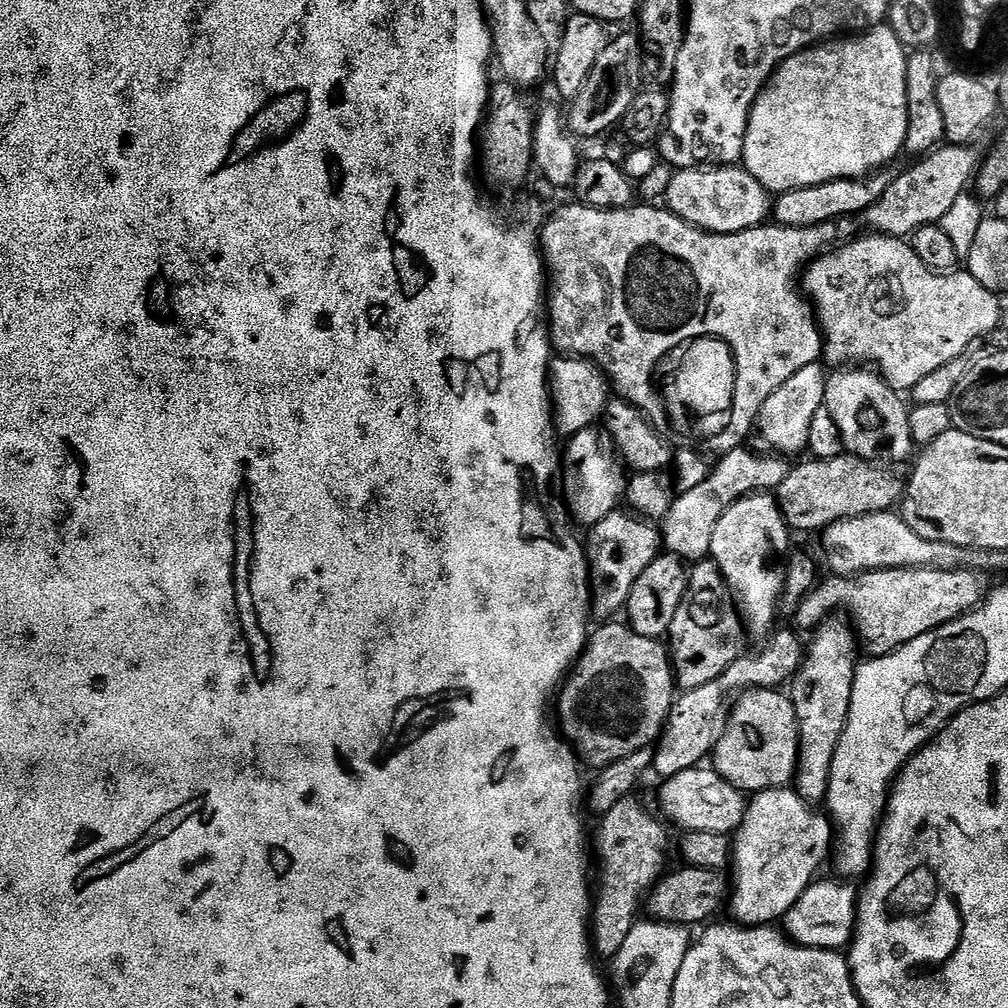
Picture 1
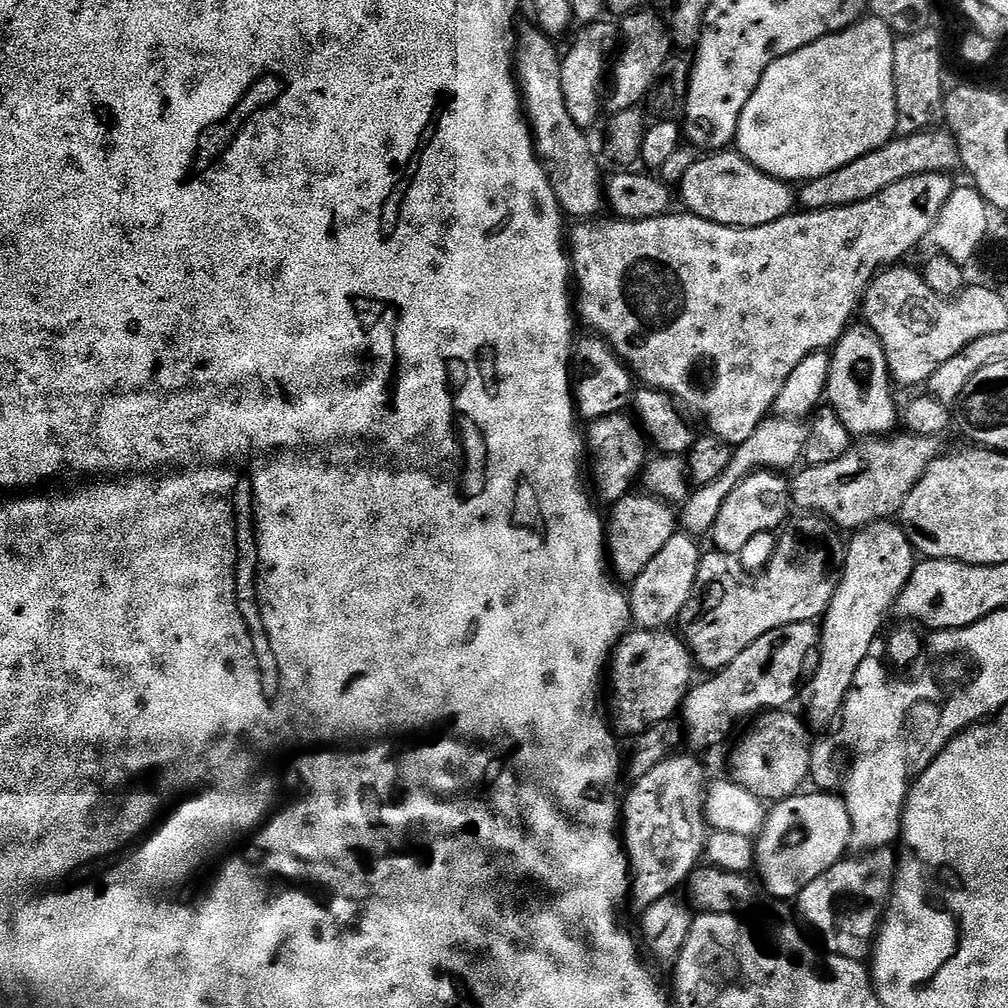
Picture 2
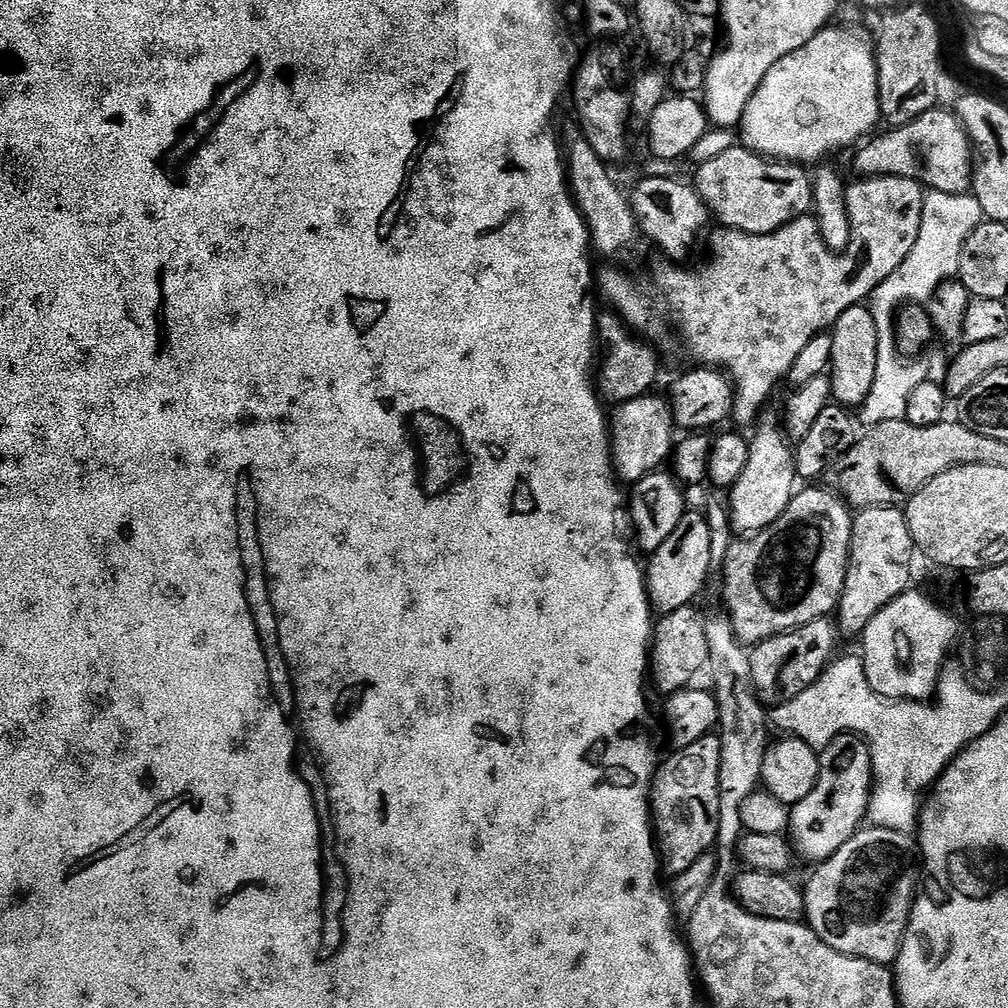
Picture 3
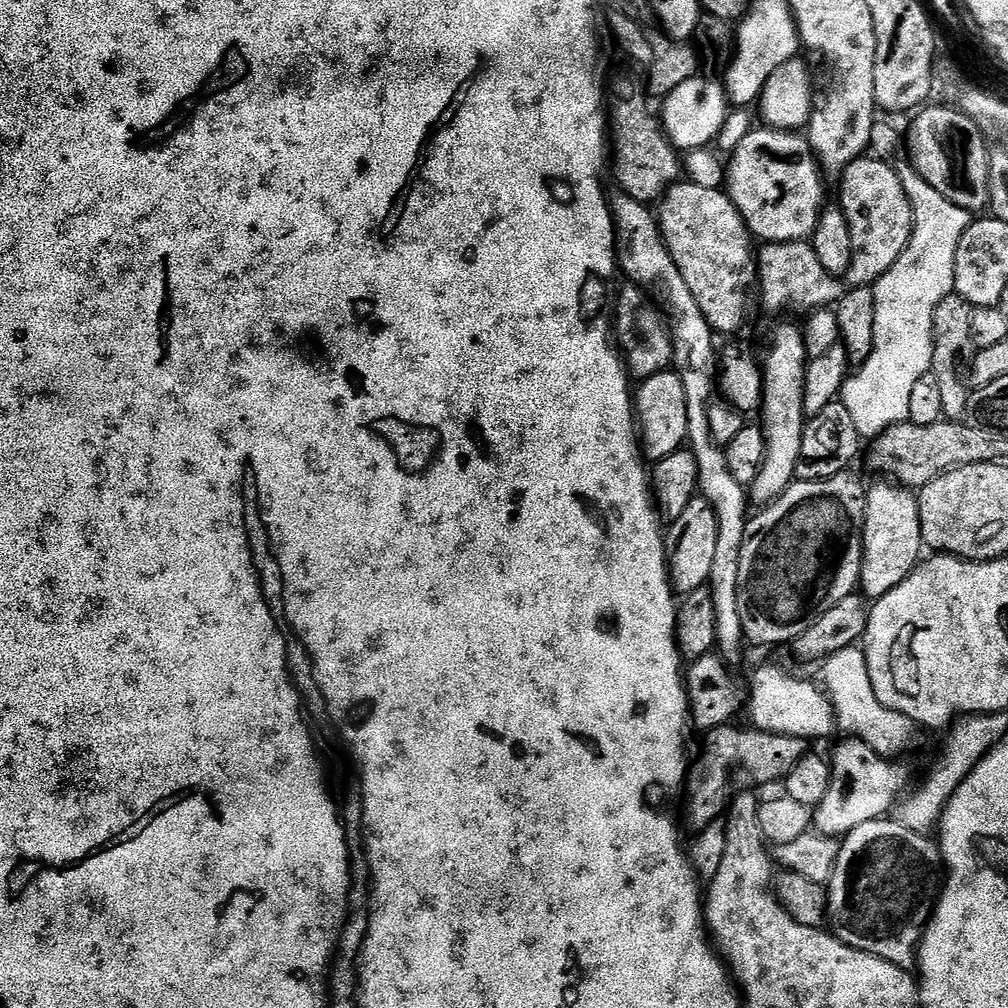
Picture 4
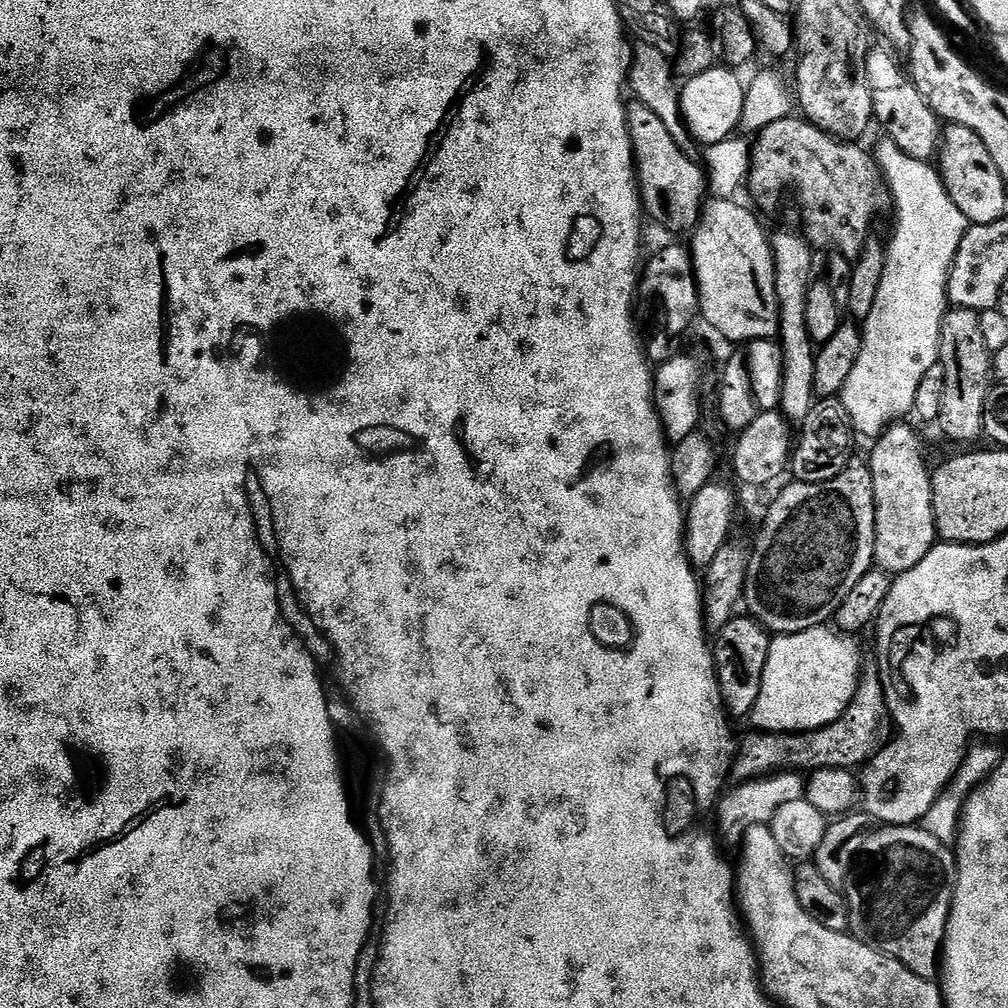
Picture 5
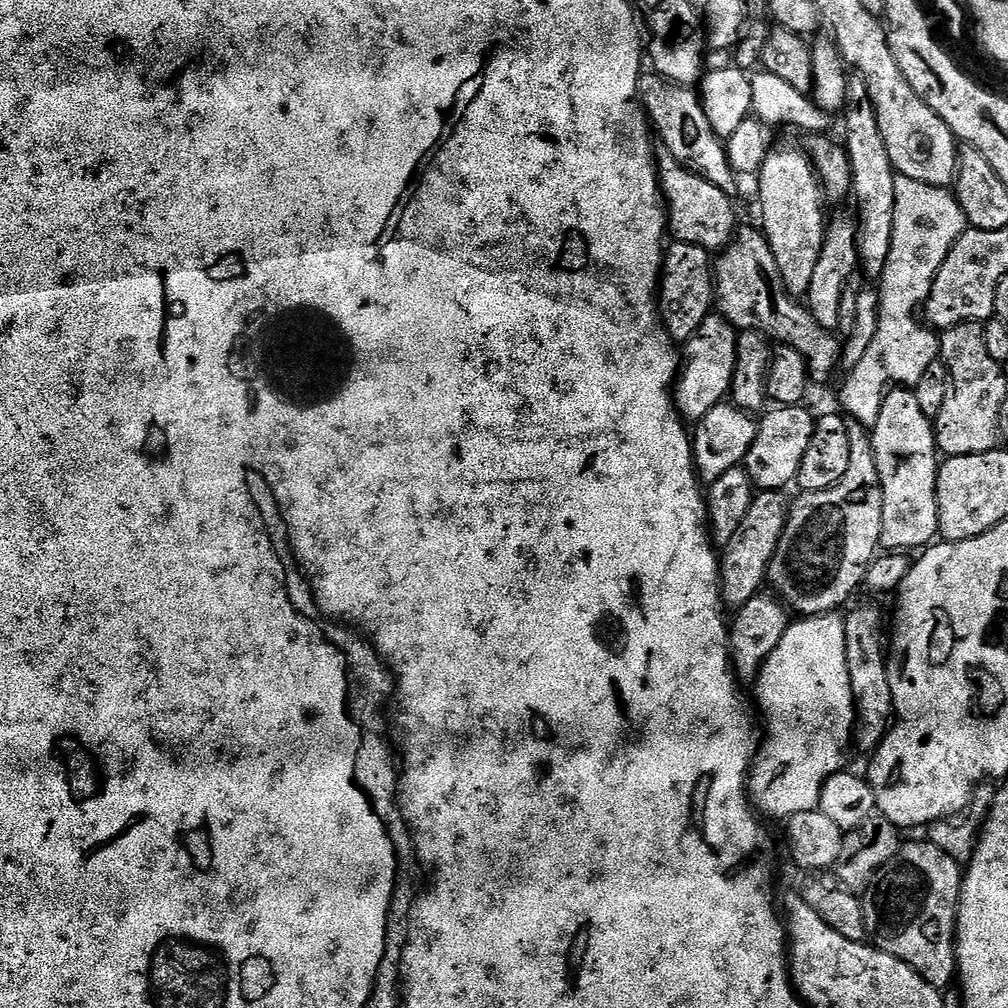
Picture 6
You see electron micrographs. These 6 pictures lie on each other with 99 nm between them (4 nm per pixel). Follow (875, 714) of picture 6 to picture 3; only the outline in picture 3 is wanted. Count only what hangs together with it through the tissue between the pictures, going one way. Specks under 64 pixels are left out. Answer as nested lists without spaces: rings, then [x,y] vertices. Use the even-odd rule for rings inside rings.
[[[713,734],[698,738],[694,746],[677,748],[668,761],[661,763],[652,780],[650,793],[650,816],[654,821],[654,835],[658,841],[658,851],[663,867],[670,870],[673,877],[682,874],[689,866],[694,866],[702,854],[716,848],[718,838],[718,810],[720,809],[720,767],[722,750],[719,735]]]

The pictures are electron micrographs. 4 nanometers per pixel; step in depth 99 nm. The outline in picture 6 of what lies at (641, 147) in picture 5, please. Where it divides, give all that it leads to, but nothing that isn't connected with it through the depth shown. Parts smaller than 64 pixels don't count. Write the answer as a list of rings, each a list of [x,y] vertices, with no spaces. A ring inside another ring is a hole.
[[[661,151],[656,158],[660,178],[660,194],[666,205],[666,224],[677,241],[697,244],[709,250],[723,250],[732,243],[737,231],[736,208],[725,189],[714,186],[706,178],[679,164],[674,154]]]

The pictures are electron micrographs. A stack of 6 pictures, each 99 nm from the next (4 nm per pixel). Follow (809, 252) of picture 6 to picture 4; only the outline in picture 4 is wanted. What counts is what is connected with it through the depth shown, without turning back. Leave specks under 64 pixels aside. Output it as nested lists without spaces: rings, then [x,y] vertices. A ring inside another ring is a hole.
[[[799,323],[780,324],[772,332],[772,349],[768,357],[763,357],[764,397],[758,413],[759,423],[764,429],[766,438],[766,458],[758,472],[758,478],[750,486],[750,500],[753,505],[767,506],[783,494],[796,480],[798,454],[802,454],[802,434],[806,417],[804,415],[804,391],[806,390],[806,370],[808,369],[808,351],[804,345],[804,334]]]

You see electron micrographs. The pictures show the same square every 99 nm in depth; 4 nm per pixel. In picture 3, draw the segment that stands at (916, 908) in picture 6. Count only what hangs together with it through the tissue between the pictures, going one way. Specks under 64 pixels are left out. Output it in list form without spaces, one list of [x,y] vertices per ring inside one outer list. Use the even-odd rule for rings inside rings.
[[[871,826],[859,832],[829,858],[815,865],[816,873],[803,885],[806,923],[826,946],[854,958],[895,965],[912,909],[918,903],[918,840],[898,830]]]

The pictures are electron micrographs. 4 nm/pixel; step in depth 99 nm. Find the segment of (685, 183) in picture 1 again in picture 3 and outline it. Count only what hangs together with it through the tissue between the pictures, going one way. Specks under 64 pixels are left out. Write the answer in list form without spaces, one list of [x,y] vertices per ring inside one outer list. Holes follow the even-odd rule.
[[[743,146],[732,147],[724,154],[711,158],[710,162],[699,165],[695,169],[696,193],[706,202],[709,213],[716,216],[725,228],[733,228],[746,234],[762,234],[769,236],[774,230],[786,226],[798,216],[809,215],[812,205],[812,181],[809,173],[801,165],[786,160],[765,159],[759,152],[751,152]]]

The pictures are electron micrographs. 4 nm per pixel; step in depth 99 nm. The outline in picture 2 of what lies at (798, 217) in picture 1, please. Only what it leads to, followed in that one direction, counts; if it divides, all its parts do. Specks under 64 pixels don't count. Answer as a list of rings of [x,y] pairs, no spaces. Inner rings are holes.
[[[947,130],[896,136],[886,146],[870,154],[862,154],[862,158],[854,158],[854,162],[838,170],[830,170],[830,174],[822,174],[818,178],[807,181],[801,187],[804,189],[799,189],[798,204],[805,212],[850,206],[858,202],[866,202],[866,198],[874,198],[874,194],[882,194],[886,186],[894,186],[894,182],[902,182],[902,178],[914,178],[914,174],[935,172],[948,174],[953,171],[951,168],[960,167],[960,151],[956,139]]]

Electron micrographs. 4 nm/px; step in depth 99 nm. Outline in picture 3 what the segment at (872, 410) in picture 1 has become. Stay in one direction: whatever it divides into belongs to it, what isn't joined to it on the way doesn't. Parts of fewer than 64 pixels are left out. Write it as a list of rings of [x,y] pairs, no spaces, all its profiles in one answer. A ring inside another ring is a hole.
[[[864,302],[850,306],[850,310],[838,318],[830,335],[832,400],[849,410],[859,409],[874,386],[874,374],[878,370],[878,326],[874,326],[871,307]]]

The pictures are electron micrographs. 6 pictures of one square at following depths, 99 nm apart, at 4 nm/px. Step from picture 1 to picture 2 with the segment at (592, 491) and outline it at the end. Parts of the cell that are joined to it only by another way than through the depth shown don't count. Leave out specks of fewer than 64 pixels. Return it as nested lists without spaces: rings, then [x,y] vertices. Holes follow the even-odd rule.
[[[627,411],[598,418],[587,425],[586,460],[590,465],[590,484],[594,492],[596,487],[595,495],[600,495],[605,500],[605,505],[614,505],[633,491],[632,480],[641,479],[649,456],[650,444],[644,429]],[[628,452],[632,452],[632,456]]]

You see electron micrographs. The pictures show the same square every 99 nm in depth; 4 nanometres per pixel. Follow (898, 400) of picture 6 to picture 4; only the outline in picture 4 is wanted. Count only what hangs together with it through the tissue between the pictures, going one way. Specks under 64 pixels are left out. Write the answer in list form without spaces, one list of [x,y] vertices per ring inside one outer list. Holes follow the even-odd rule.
[[[880,482],[873,488],[867,489],[866,495],[868,505],[864,511],[864,561],[860,571],[859,587],[863,595],[869,601],[881,600],[894,586],[898,586],[916,569],[916,565],[921,563],[922,555],[920,551],[925,551],[926,545],[922,538],[922,522],[920,521],[920,501],[915,491],[902,488],[895,482]]]

